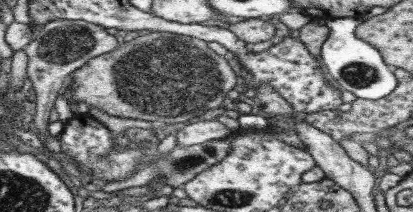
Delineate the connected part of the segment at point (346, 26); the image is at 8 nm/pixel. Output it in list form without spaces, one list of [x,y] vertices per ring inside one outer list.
[[[343,17],[326,19],[324,25],[329,27],[329,32],[319,49],[319,58],[325,73],[341,91],[349,91],[357,98],[377,101],[395,89],[397,78],[383,62],[381,54],[371,44],[355,36],[353,31],[359,22],[360,20]]]

